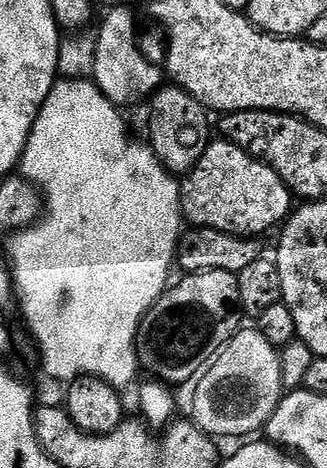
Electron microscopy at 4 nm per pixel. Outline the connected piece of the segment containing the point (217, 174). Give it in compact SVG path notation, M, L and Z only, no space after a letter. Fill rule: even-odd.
M223 139L209 140L202 159L180 181L180 211L192 227L255 237L264 235L267 229L275 230L293 208L293 193L269 165Z

